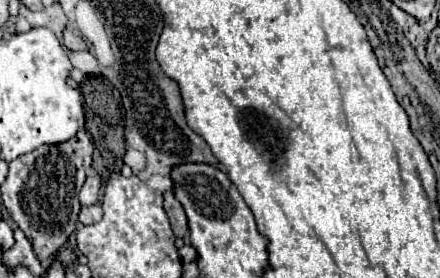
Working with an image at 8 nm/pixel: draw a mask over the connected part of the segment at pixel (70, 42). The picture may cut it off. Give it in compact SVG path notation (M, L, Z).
M69 29L63 31L63 43L67 49L71 51L77 51L77 49L87 49L87 43L79 37L79 35L73 35Z

